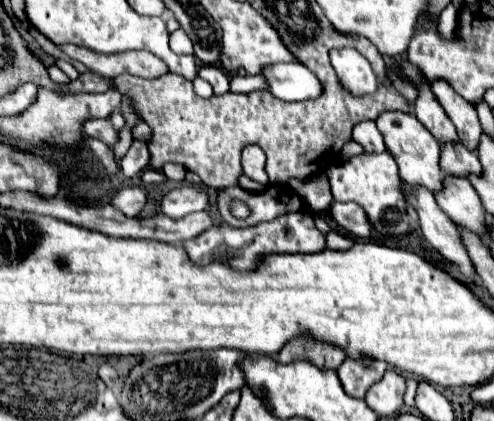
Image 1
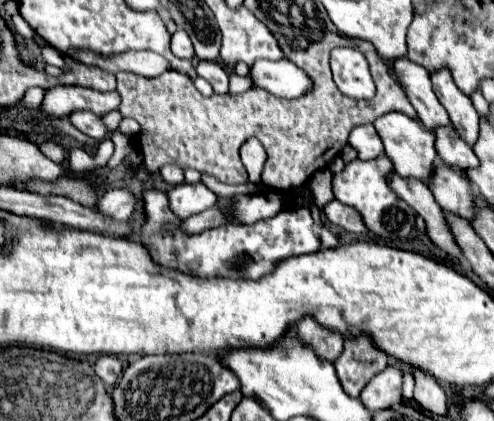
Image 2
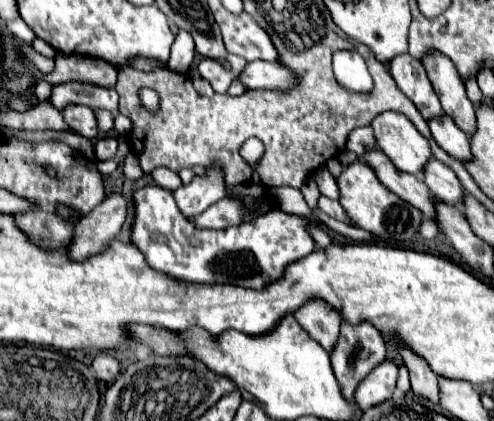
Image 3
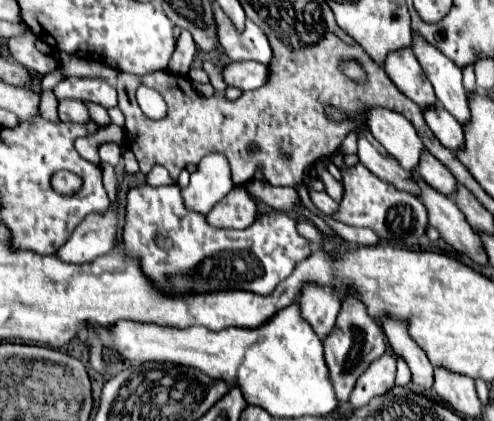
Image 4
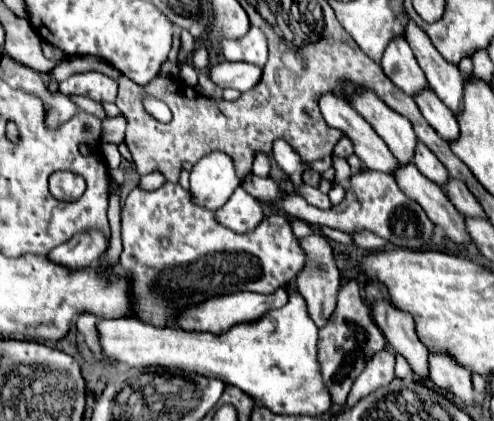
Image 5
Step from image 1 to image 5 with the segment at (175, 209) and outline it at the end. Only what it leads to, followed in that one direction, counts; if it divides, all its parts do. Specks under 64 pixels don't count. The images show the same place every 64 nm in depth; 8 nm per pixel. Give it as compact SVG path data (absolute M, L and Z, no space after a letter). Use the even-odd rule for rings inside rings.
M218 150L204 156L190 172L192 202L208 210L218 210L238 186L240 178L236 176L232 158Z

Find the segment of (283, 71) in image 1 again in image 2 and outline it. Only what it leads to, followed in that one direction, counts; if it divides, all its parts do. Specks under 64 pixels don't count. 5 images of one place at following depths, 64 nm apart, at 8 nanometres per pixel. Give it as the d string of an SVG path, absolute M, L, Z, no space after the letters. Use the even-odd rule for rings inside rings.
M258 60L252 66L250 76L256 86L268 90L278 98L288 98L288 100L300 98L314 88L310 76L290 60L278 60L278 62Z

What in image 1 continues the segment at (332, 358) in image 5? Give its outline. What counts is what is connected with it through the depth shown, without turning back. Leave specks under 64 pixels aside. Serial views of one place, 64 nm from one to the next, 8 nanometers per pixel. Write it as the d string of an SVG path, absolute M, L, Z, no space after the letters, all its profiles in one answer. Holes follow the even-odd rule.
M346 358L344 364L336 370L336 374L338 374L342 388L346 390L348 396L364 398L368 388L372 384L376 384L376 380L382 380L386 368L388 368L388 364L378 362L378 360L368 360L368 358L350 360L350 358Z

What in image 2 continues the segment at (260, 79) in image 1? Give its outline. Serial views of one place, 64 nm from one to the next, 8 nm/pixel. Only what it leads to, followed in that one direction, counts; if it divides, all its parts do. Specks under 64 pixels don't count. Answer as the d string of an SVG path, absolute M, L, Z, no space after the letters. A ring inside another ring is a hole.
M232 74L232 76L230 76L230 92L232 92L232 94L250 90L252 86L254 86L254 82L252 82L250 76L238 76L238 74Z

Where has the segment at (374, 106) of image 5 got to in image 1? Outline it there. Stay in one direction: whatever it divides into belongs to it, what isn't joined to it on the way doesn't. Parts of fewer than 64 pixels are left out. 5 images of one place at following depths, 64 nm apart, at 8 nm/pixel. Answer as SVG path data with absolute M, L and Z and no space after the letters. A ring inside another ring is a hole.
M382 112L376 118L376 126L384 136L384 144L388 148L388 152L394 156L398 168L400 168L400 178L410 184L412 188L424 186L430 192L440 192L442 180L444 180L444 172L440 172L440 144L436 144L436 140L432 140L430 132L424 132L424 126L416 120L416 116L406 114L406 112Z

